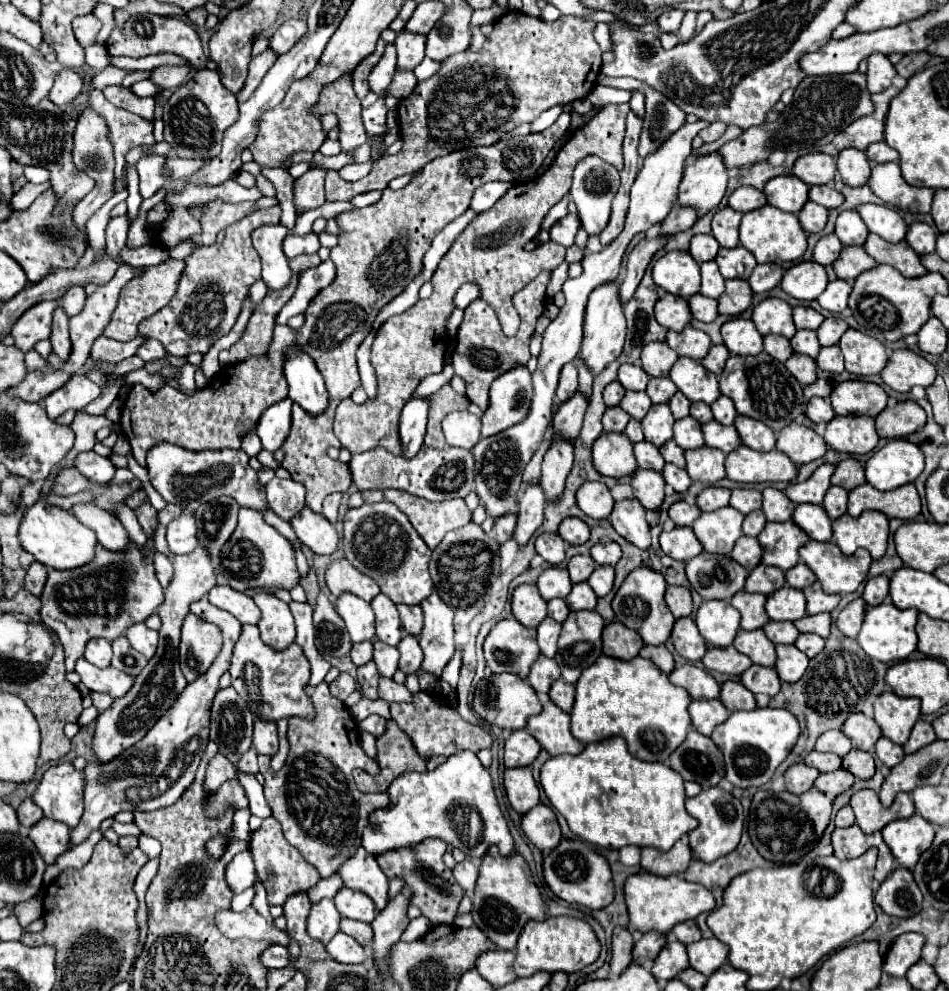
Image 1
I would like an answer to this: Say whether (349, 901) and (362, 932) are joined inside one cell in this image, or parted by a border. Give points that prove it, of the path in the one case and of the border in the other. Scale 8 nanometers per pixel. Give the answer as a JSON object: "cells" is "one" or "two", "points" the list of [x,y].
{"cells":"two","points":[[342,918],[358,920],[359,922],[366,922],[367,924],[370,924]]}

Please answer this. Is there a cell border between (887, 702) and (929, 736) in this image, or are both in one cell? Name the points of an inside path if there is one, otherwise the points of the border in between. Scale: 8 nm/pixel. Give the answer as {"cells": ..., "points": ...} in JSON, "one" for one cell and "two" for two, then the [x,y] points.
{"cells":"two","points":[[903,747],[907,743],[907,740],[911,735],[913,726],[915,726],[915,724],[920,719]]}

